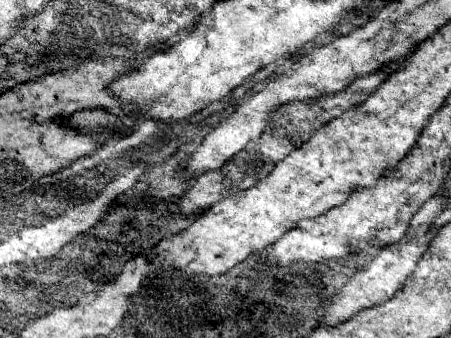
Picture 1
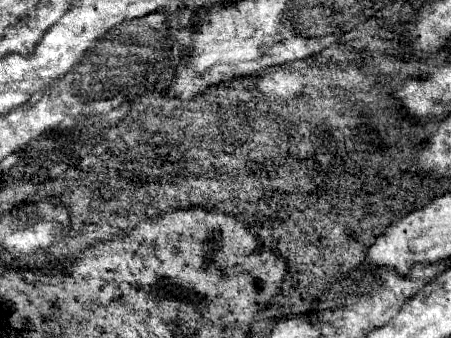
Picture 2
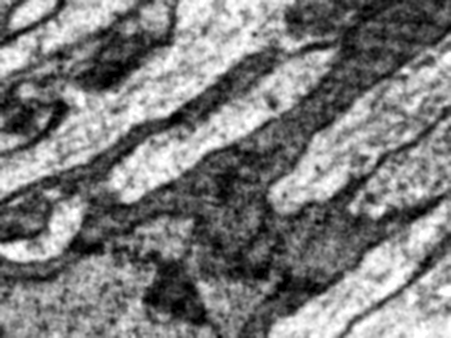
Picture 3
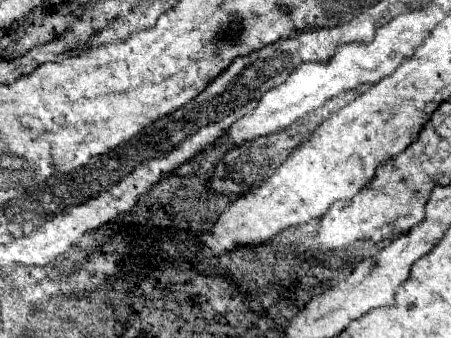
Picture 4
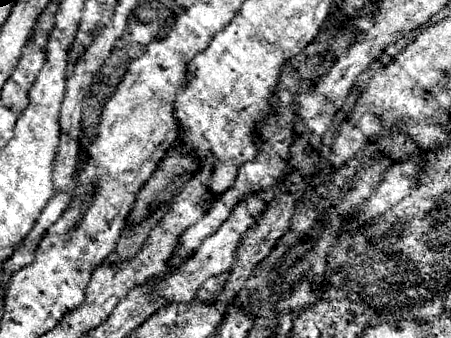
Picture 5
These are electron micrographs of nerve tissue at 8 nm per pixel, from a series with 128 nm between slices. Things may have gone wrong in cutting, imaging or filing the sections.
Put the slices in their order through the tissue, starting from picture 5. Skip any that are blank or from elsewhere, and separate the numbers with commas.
5, 1, 4, 3, 2

